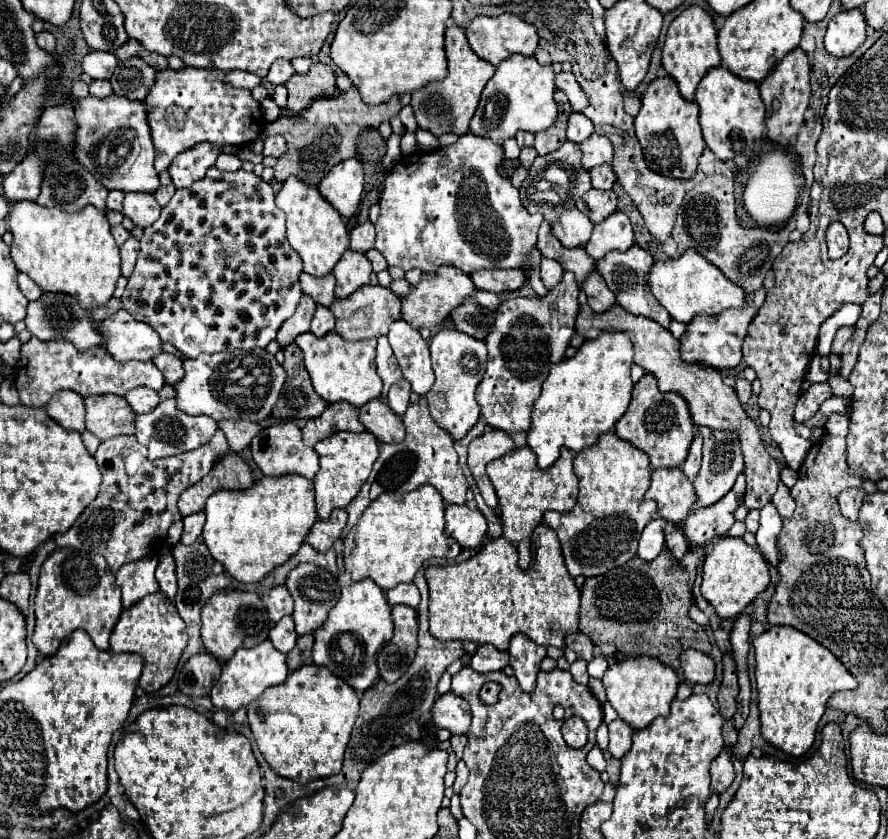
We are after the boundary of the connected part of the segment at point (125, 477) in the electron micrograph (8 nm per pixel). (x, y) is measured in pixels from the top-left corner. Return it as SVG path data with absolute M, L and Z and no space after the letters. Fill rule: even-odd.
M217 432L209 444L197 450L153 462L145 458L145 448L137 444L133 436L117 436L101 442L95 452L101 472L101 490L87 510L77 518L77 522L65 534L55 536L57 546L71 546L101 554L113 574L117 574L123 564L153 554L155 548L167 540L169 526L181 520L177 510L181 492L207 476L213 468L213 462L223 452L225 436L221 432Z

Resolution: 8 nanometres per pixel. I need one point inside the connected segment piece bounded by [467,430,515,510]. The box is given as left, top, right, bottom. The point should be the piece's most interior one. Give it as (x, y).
(493, 444)

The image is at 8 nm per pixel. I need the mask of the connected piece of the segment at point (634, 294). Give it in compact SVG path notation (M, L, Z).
M631 246L627 252L613 250L595 262L595 270L605 278L607 286L615 294L619 306L623 306L627 312L631 312L635 316L645 316L645 318L655 320L667 328L671 322L671 316L663 310L663 306L655 300L655 296L649 294L649 286L647 286L649 266L653 266L653 258L647 250L643 250L639 246Z

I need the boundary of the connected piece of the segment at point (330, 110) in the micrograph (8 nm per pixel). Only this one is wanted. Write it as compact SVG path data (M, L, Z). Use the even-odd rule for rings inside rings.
M349 88L337 96L317 98L307 110L281 116L265 128L265 136L281 134L287 142L287 152L275 164L275 182L285 182L289 176L297 176L309 186L317 186L321 178L337 164L357 154L357 136L363 128L379 128L381 122L391 120L401 112L399 96L391 96L387 102L369 106L361 100L357 88Z

